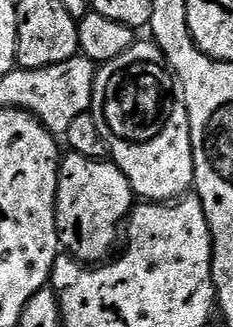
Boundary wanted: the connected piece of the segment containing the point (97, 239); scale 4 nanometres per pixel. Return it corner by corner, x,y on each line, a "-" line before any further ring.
72,153
62,158
57,186
57,237
72,258
86,265
108,260
118,250
117,238
122,238
123,224
134,206
133,186
116,163

